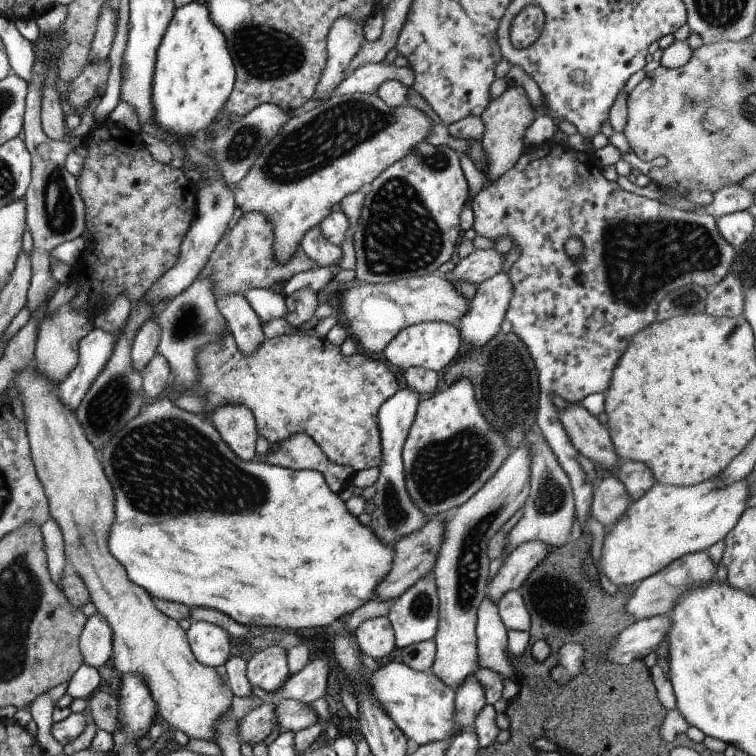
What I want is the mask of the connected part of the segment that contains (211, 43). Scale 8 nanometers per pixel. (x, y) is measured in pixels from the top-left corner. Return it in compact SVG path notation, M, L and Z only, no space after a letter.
M192 1L178 7L177 14L166 29L160 48L157 50L153 82L155 121L175 139L184 140L186 137L193 137L196 133L204 131L208 124L212 124L212 120L224 108L224 102L228 100L234 88L235 78L235 64L230 56L225 34L214 24L206 2L201 4Z

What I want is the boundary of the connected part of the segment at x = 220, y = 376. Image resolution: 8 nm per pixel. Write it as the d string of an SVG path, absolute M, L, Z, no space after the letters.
M230 330L225 331L225 337L219 343L210 343L207 347L204 347L197 354L197 365L201 370L201 378L199 379L199 386L195 389L193 394L198 396L208 396L207 410L201 415L202 418L209 419L210 412L216 407L223 404L233 404L245 406L252 410L255 416L255 423L259 432L259 435L264 436L270 444L279 443L282 439L288 438L290 435L296 433L309 434L319 445L320 448L326 453L326 456L339 465L348 465L354 467L356 472L359 470L366 470L366 468L378 467L383 463L383 448L381 443L381 430L378 426L378 411L381 406L391 396L396 394L399 389L398 379L396 378L396 372L390 368L388 362L384 361L382 357L376 358L367 355L366 353L353 355L342 354L341 347L336 346L328 341L326 337L318 336L302 336L300 332L292 335L277 336L273 339L266 339L261 344L261 347L254 354L246 356L242 354L236 346L233 335Z

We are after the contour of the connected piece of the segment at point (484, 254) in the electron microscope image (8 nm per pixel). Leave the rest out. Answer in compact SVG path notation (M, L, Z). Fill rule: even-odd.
M494 247L490 249L474 249L466 258L461 259L452 272L444 275L454 284L458 279L466 279L477 286L492 278L502 270L506 255Z

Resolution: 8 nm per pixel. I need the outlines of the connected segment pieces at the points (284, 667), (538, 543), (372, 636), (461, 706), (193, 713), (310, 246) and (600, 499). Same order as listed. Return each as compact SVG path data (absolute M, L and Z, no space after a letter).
M273 645L258 651L247 662L247 677L251 686L268 692L278 690L289 678L286 649Z
M541 540L528 541L518 546L506 564L502 564L492 583L487 585L489 599L498 604L506 591L519 589L552 550L554 547Z
M377 617L363 622L356 630L355 642L374 660L386 658L397 647L395 632L388 617Z
M475 674L468 677L455 692L455 723L464 731L473 728L477 714L486 705L483 689Z
M34 361L32 365L28 364L22 374L14 380L9 390L12 387L20 390L18 399L24 402L27 435L30 438L37 474L44 483L45 493L48 495L49 510L52 512L52 518L59 524L66 544L70 544L70 550L65 549L65 555L70 558L69 568L81 576L97 612L105 616L112 629L114 666L123 674L140 673L143 676L161 708L165 726L172 725L177 730L182 730L190 739L211 740L215 735L213 726L232 704L233 692L228 685L224 686L215 667L204 666L198 662L189 645L187 631L178 625L177 620L171 619L162 610L156 608L150 594L144 588L128 580L126 568L109 551L108 538L110 538L110 528L114 524L116 496L93 444L88 442L75 414L60 402L56 387L35 370Z
M320 225L310 227L301 240L300 248L307 257L313 258L319 267L339 261L343 253L339 246L332 244L324 236Z
M613 474L594 486L590 511L605 528L612 527L621 520L633 502L624 483Z

